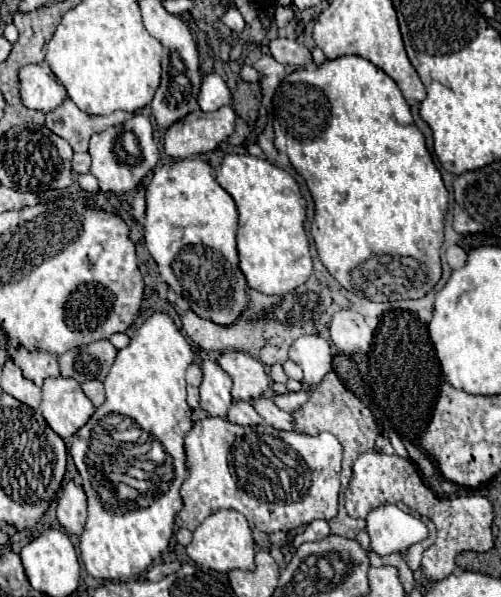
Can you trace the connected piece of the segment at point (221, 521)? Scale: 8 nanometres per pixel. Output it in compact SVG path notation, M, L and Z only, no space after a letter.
M220 510L208 516L196 530L192 542L186 546L190 560L202 568L210 568L216 572L230 572L230 570L254 570L254 554L256 544L252 540L250 526L246 518L234 510Z

